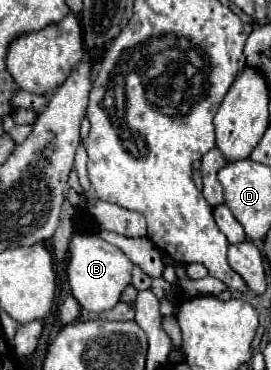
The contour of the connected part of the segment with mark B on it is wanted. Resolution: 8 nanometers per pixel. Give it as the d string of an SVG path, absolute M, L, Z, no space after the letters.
M76 235L68 243L70 263L68 263L68 281L72 295L78 299L80 307L90 313L104 313L116 307L124 287L132 283L132 261L118 247L96 235Z

